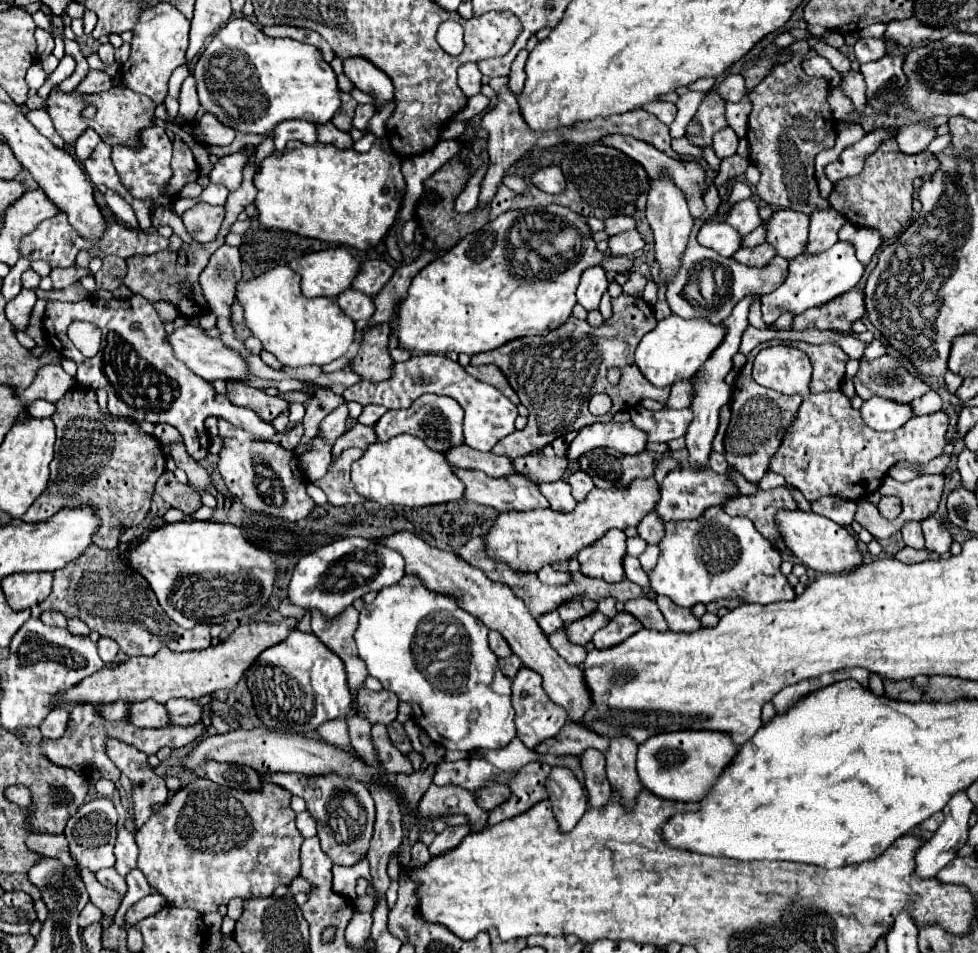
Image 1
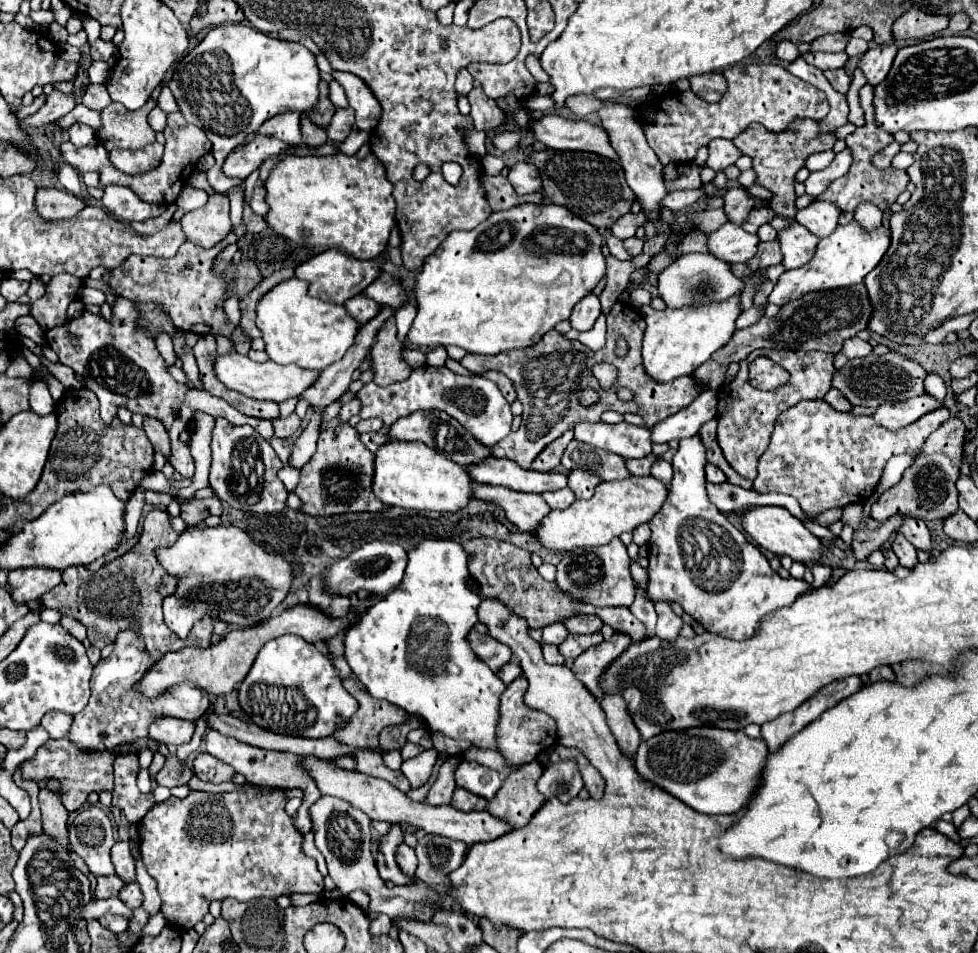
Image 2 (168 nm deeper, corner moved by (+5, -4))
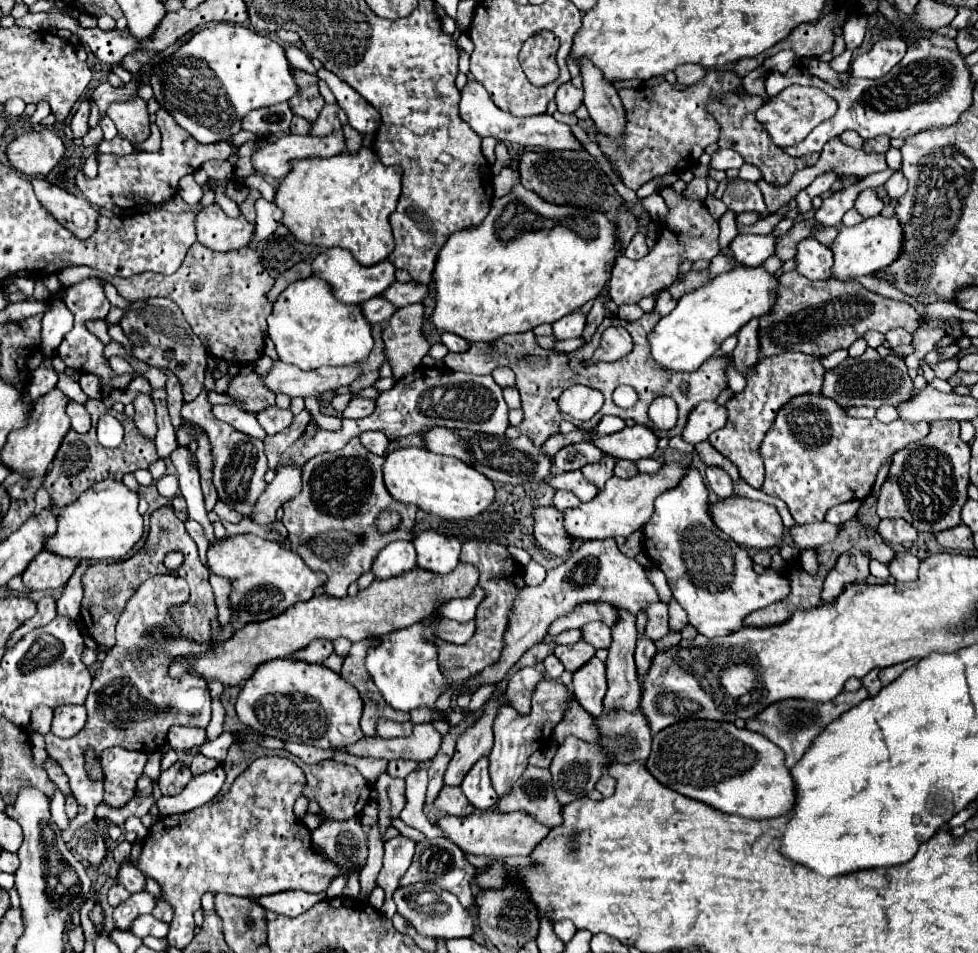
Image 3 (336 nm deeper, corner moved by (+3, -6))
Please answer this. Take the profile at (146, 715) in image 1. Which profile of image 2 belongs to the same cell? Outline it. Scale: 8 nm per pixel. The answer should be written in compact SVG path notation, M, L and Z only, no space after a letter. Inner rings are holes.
M157 719L149 727L149 737L165 745L183 745L189 743L195 733L195 723L183 719Z

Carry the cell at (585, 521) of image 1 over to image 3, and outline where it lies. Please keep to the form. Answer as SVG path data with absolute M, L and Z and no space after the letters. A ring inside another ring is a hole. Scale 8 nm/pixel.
M663 465L661 473L639 473L637 477L631 479L619 479L611 477L605 485L605 489L587 503L581 503L575 509L565 511L563 517L563 527L569 533L569 537L577 541L591 541L591 539L607 539L607 537L629 537L633 531L641 529L653 515L655 509L655 499L667 489L673 489L679 479L685 475L685 469L681 465Z

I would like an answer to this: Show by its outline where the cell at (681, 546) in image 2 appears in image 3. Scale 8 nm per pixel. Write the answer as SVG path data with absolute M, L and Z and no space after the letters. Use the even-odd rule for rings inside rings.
M689 465L685 471L685 477L679 481L677 487L671 491L665 491L655 501L655 513L649 519L649 523L643 527L645 533L645 553L649 555L651 563L657 565L673 591L673 597L679 601L679 605L687 611L689 623L705 637L723 637L731 635L737 629L745 627L743 621L749 613L763 609L771 603L777 603L785 599L791 591L789 579L785 575L757 575L753 569L753 559L749 553L737 545L731 537L725 537L721 529L717 529L711 513L709 513L709 489L701 477L701 473Z

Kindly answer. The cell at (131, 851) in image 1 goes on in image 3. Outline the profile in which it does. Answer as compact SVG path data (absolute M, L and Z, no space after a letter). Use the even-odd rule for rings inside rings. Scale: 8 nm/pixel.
M123 861L119 867L119 875L117 875L119 883L129 891L129 893L137 893L143 891L145 887L145 875L129 861Z

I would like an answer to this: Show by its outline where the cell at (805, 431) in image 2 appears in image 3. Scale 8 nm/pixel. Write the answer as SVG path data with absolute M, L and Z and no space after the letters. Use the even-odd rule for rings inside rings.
M799 395L789 401L777 415L773 427L765 435L761 443L761 455L765 461L765 481L761 491L773 497L779 497L787 503L793 519L799 525L823 521L825 513L845 501L865 499L877 479L877 471L891 461L893 453L901 447L921 441L929 433L929 423L907 423L907 421L891 421L881 423L877 419L855 419L849 417L833 399L823 395Z

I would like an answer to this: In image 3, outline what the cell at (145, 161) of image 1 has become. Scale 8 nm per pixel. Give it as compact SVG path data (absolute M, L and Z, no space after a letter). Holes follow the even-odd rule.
M115 137L115 139L111 139L111 141L103 141L97 149L101 149L103 153L113 153L113 155L121 155L121 157L137 153L135 147L133 147L129 141L121 139L121 137Z

